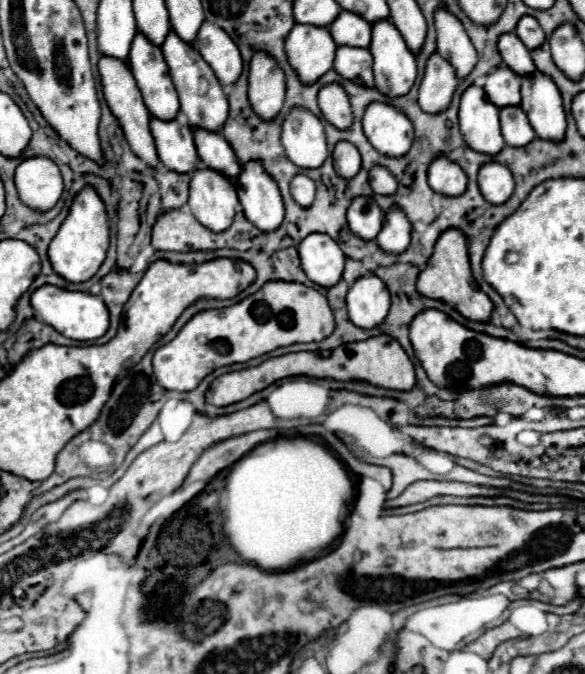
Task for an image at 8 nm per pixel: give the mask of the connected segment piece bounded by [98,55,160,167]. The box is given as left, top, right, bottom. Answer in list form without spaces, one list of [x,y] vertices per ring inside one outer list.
[[[102,55],[100,61],[98,61],[98,73],[102,77],[102,89],[104,89],[104,97],[106,97],[106,103],[110,107],[110,111],[114,113],[114,117],[118,119],[124,135],[126,135],[126,141],[130,143],[132,151],[144,161],[148,163],[150,167],[156,167],[160,165],[160,159],[156,155],[156,147],[154,147],[154,139],[152,139],[152,133],[150,133],[150,127],[148,127],[148,121],[150,121],[150,111],[146,109],[144,101],[142,101],[142,93],[136,85],[136,79],[128,67],[128,63],[124,59],[116,59],[116,57],[108,57],[108,55]]]

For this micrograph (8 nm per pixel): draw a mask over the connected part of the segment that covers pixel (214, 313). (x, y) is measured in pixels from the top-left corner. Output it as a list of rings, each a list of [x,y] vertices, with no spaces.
[[[268,281],[236,305],[196,313],[170,343],[156,349],[152,357],[154,375],[164,389],[192,391],[216,367],[244,363],[292,343],[322,341],[332,331],[332,309],[320,291],[296,281]]]

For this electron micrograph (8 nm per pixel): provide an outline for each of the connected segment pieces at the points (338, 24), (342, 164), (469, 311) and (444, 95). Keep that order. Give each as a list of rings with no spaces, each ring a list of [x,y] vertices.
[[[340,11],[336,21],[328,27],[336,45],[352,45],[352,47],[368,47],[372,25],[364,21],[364,17],[356,17],[356,13]]]
[[[338,141],[334,147],[334,169],[340,177],[354,177],[360,169],[360,153],[350,141]]]
[[[446,229],[438,237],[432,257],[428,259],[424,271],[420,271],[418,275],[416,289],[420,295],[448,303],[450,307],[454,307],[458,313],[462,313],[466,319],[472,319],[472,321],[488,321],[494,307],[488,295],[476,285],[472,277],[470,259],[468,259],[468,243],[466,243],[464,233],[460,233],[460,229]]]
[[[434,51],[426,61],[424,79],[418,89],[420,107],[426,113],[444,111],[452,101],[456,85],[458,85],[456,69],[452,69],[452,65],[448,65],[448,61],[444,61],[444,57],[440,57],[438,51]]]

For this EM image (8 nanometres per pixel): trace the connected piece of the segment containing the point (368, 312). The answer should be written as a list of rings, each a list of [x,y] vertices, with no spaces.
[[[366,273],[356,279],[346,295],[350,321],[362,329],[372,329],[384,321],[390,309],[390,293],[386,283],[374,275]]]

